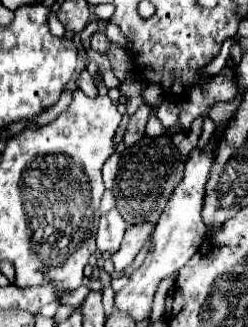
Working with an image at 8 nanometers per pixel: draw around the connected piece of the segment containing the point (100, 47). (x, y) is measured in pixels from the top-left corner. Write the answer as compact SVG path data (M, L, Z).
M95 31L93 37L91 37L91 47L97 51L97 53L107 53L111 41L107 39L107 35L103 31Z

